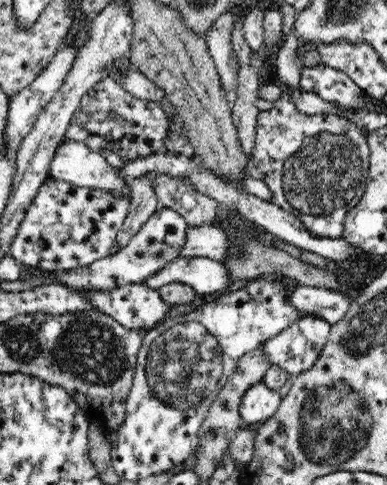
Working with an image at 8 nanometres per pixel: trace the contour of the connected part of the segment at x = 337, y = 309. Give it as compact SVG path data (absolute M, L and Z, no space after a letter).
M300 284L292 292L290 303L304 314L322 317L334 324L348 312L352 302L350 298L351 293L344 291Z

